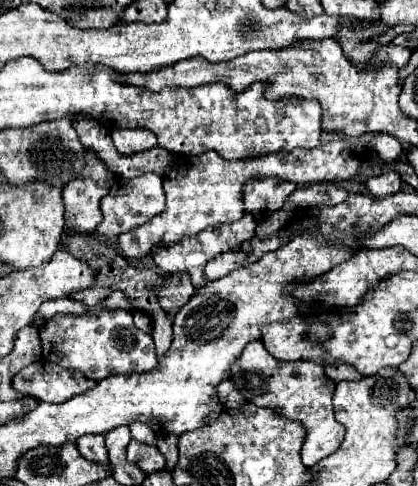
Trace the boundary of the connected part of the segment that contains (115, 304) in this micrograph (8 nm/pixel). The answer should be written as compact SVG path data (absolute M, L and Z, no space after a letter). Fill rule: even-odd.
M117 290L117 292L109 294L109 296L101 302L101 306L103 306L105 310L127 310L127 312L131 312L131 310L133 310L133 306L131 306L129 298L127 298L121 290Z

